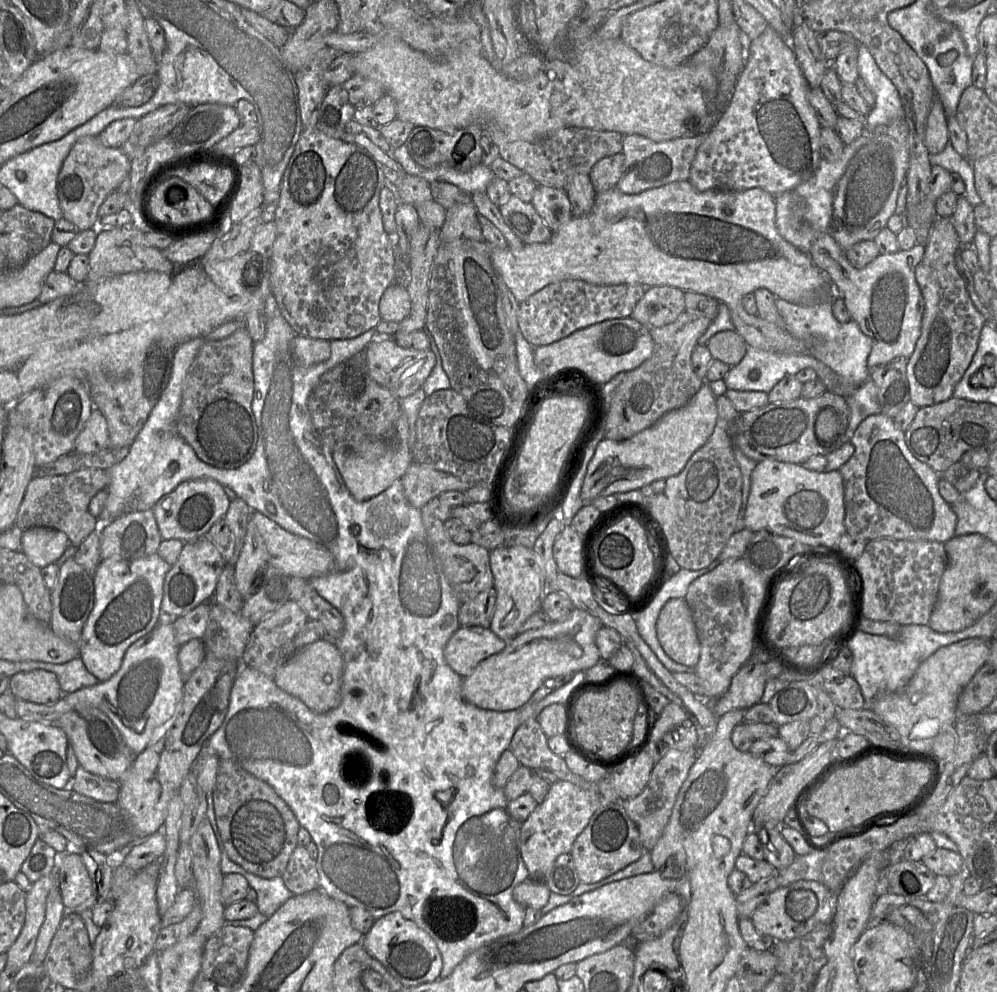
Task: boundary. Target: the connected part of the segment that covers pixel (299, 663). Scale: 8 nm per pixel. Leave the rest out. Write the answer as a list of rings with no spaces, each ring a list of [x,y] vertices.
[[[326,636],[299,649],[274,677],[276,685],[284,692],[300,699],[315,713],[326,713],[337,708],[342,700],[343,657],[334,641]]]

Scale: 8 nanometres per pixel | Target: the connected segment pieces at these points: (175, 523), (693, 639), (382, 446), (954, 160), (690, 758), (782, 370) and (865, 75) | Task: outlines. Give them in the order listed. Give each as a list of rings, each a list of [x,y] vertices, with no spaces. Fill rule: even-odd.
[[[200,478],[180,483],[172,492],[161,497],[152,509],[162,540],[178,539],[186,543],[206,535],[217,521],[225,517],[230,503],[231,499],[222,485],[212,479]]]
[[[684,598],[668,600],[656,623],[656,634],[665,653],[675,662],[695,667],[700,643],[690,607]]]
[[[404,412],[397,419],[396,432],[396,444],[385,441],[363,441],[360,446],[352,450],[344,446],[335,446],[332,449],[333,460],[347,489],[356,501],[369,500],[388,489],[394,481],[404,476],[414,460],[409,447],[408,419]]]
[[[949,141],[940,153],[930,155],[930,164],[941,166],[948,172],[958,173],[965,185],[964,198],[974,207],[981,203],[975,189],[972,163],[962,157]]]
[[[697,747],[685,751],[670,750],[660,761],[655,763],[645,789],[634,798],[621,800],[625,812],[638,828],[645,852],[651,852],[662,836],[680,788],[696,761],[698,753],[699,748]]]
[[[754,347],[747,348],[743,359],[730,368],[723,380],[727,389],[768,393],[780,380],[787,376],[794,376],[805,368],[812,368],[817,377],[825,384],[826,389],[831,392],[848,396],[856,389],[844,386],[841,379],[832,369],[810,354],[777,353]]]
[[[861,43],[857,47],[859,76],[875,96],[875,105],[866,115],[866,129],[889,126],[905,119],[905,110],[898,89],[881,71],[870,51]]]

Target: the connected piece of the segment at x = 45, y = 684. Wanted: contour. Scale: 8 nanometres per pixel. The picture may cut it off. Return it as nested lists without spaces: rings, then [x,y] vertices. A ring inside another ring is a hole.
[[[44,669],[16,673],[9,678],[8,692],[35,704],[55,703],[63,696],[55,673]]]

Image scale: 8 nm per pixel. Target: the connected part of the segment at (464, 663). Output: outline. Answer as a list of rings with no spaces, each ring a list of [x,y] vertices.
[[[460,627],[447,642],[444,657],[453,671],[467,678],[483,660],[503,651],[506,646],[507,641],[489,628]]]

